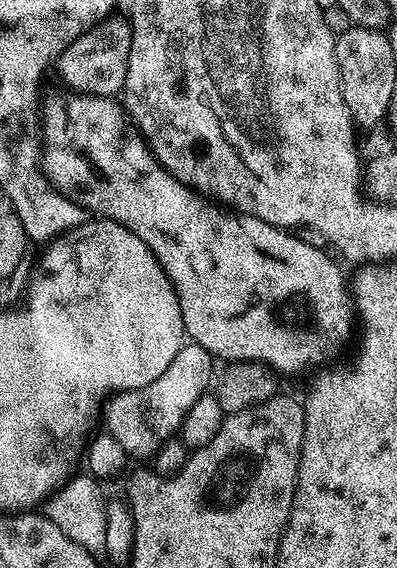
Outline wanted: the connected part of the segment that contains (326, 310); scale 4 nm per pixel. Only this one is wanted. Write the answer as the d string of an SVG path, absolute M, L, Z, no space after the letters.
M95 98L79 101L83 102L77 103L75 112L69 113L68 116L63 108L51 108L48 112L46 109L45 119L42 121L45 137L45 147L41 161L43 174L51 181L52 186L57 191L63 196L68 196L73 203L86 210L92 217L112 220L121 226L125 226L125 230L137 234L137 238L141 238L141 242L145 242L145 246L149 246L149 250L157 258L161 270L165 270L165 274L171 280L171 285L175 288L177 302L181 306L183 331L189 337L190 343L204 348L216 361L254 362L260 366L266 366L275 374L280 374L279 372L303 372L306 368L313 367L314 364L323 364L326 360L333 359L342 350L343 343L351 336L353 292L349 287L349 280L343 277L343 272L339 269L340 261L334 255L331 255L332 257L326 256L317 245L302 240L299 237L302 235L296 234L294 231L278 228L269 222L261 222L261 218L232 214L220 207L218 203L200 196L199 193L186 188L178 180L174 180L151 155L147 141L139 135L133 127L132 121L125 118L124 109L114 99Z

